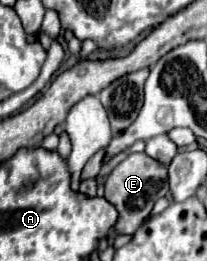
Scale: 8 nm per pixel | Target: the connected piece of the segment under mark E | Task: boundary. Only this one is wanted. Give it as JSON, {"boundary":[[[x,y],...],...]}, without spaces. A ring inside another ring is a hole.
{"boundary":[[[145,152],[139,154],[129,154],[119,166],[115,166],[111,170],[111,174],[105,178],[105,200],[109,204],[115,206],[117,210],[117,222],[113,224],[111,232],[115,236],[123,236],[123,234],[133,234],[143,220],[151,214],[151,208],[155,204],[157,198],[167,196],[169,186],[165,184],[167,180],[167,166],[161,168],[161,164],[157,164],[157,160],[149,158]]]}

